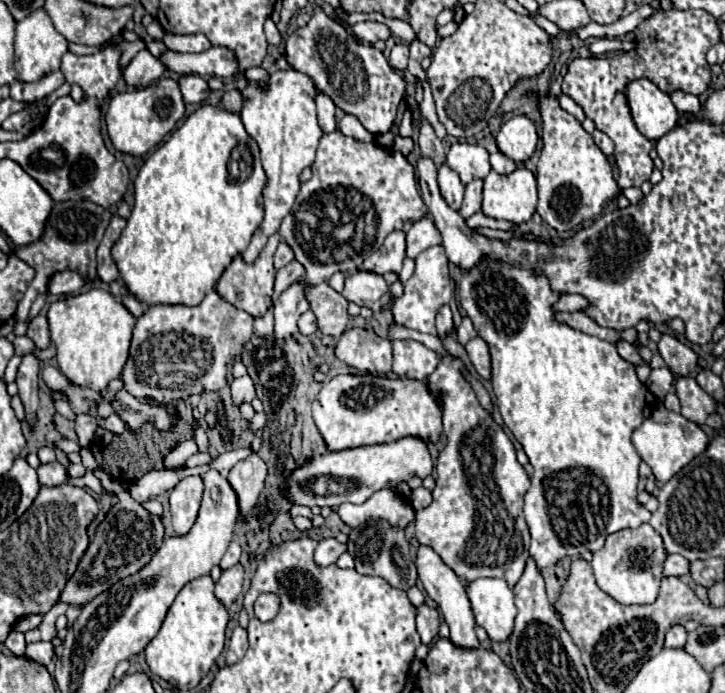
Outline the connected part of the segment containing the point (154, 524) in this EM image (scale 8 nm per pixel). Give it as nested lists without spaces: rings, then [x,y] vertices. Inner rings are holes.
[[[121,494],[121,500],[117,500],[117,504],[107,512],[105,520],[97,526],[87,552],[83,554],[75,574],[65,584],[57,602],[69,606],[85,606],[101,592],[107,592],[121,578],[127,578],[139,572],[143,566],[147,566],[153,554],[163,546],[163,540],[165,540],[163,518],[149,514],[129,494]]]

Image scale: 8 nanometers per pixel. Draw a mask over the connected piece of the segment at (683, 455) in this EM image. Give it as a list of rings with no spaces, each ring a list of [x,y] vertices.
[[[663,406],[657,408],[635,432],[633,432],[633,446],[639,452],[641,460],[649,464],[657,482],[671,480],[683,466],[687,466],[697,454],[701,454],[707,446],[707,434],[691,420],[683,418],[681,414],[669,412]]]

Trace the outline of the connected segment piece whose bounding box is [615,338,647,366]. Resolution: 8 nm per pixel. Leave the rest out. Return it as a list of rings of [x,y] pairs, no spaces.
[[[619,338],[619,340],[615,342],[615,346],[617,346],[619,356],[621,356],[623,360],[627,360],[629,364],[633,364],[633,366],[647,366],[647,362],[641,358],[641,354],[639,354],[639,350],[637,350],[635,344],[627,342],[625,338]]]

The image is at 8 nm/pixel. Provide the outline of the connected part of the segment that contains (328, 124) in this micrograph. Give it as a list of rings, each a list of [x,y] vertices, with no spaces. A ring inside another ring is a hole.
[[[317,92],[317,116],[319,116],[319,126],[323,128],[323,132],[333,132],[337,128],[337,124],[335,124],[335,104],[323,92]]]

